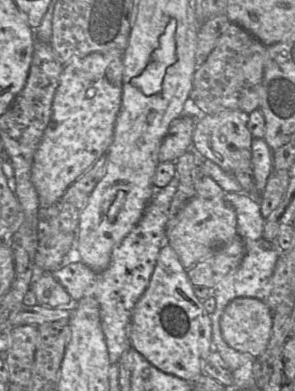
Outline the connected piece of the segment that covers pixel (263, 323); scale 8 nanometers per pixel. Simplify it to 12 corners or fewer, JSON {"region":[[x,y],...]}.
{"region":[[233,299],[220,319],[232,349],[259,357],[272,332],[264,302]]}

